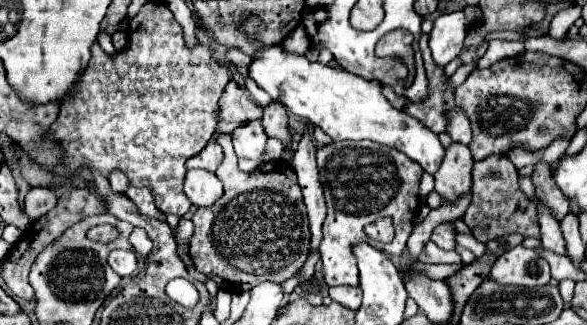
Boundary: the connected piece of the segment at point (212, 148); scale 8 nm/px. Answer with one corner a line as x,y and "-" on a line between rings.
211,140
201,154
193,156
193,158
187,162
187,168
203,168
203,170
215,172
221,162
223,162
223,150
221,150
221,146
219,146
217,142

